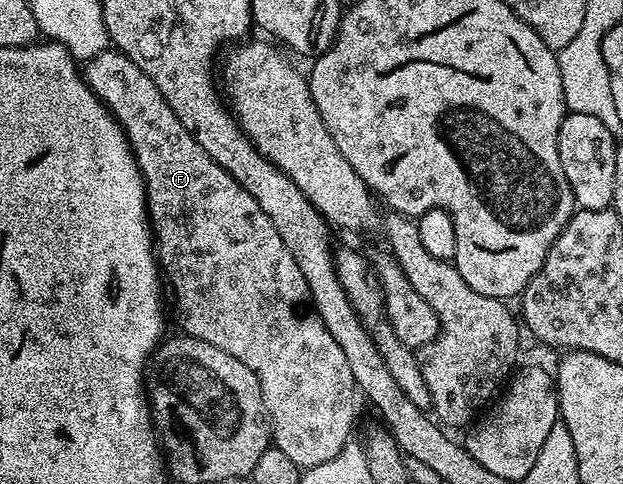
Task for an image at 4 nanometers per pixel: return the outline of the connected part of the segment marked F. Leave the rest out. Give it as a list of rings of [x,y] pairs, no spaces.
[[[107,48],[99,56],[84,63],[83,77],[85,83],[93,89],[94,96],[113,113],[113,119],[123,128],[129,141],[129,151],[133,153],[133,159],[137,162],[137,168],[141,173],[141,181],[144,183],[145,209],[155,243],[157,265],[163,275],[163,282],[168,293],[169,290],[173,293],[173,302],[177,305],[177,318],[181,321],[182,328],[185,329],[182,331],[190,338],[198,338],[207,344],[215,344],[215,348],[223,348],[223,352],[235,356],[235,360],[243,360],[243,364],[247,364],[247,368],[251,368],[251,372],[255,372],[255,376],[259,380],[259,388],[263,392],[265,410],[269,413],[271,442],[272,445],[279,448],[279,452],[285,453],[290,460],[295,460],[295,464],[302,468],[318,466],[331,460],[351,440],[352,434],[349,433],[353,430],[353,413],[357,410],[356,404],[353,403],[355,387],[351,367],[347,365],[347,359],[343,357],[339,344],[335,344],[331,332],[327,332],[323,320],[313,309],[307,280],[303,280],[303,272],[299,272],[299,264],[295,264],[295,256],[291,256],[291,252],[287,252],[287,244],[283,244],[283,236],[279,236],[279,232],[275,232],[275,224],[271,224],[271,216],[267,216],[267,212],[263,212],[263,208],[259,208],[259,204],[255,204],[255,196],[251,196],[228,172],[219,168],[219,164],[215,164],[211,160],[211,156],[207,156],[207,152],[203,152],[203,148],[199,148],[199,140],[195,140],[195,136],[191,136],[191,132],[187,132],[187,128],[183,128],[183,124],[179,124],[179,116],[175,116],[175,112],[171,112],[171,108],[167,104],[167,100],[163,100],[159,88],[155,88],[155,84],[141,71],[139,64],[135,64],[127,55],[122,54],[116,48]]]

